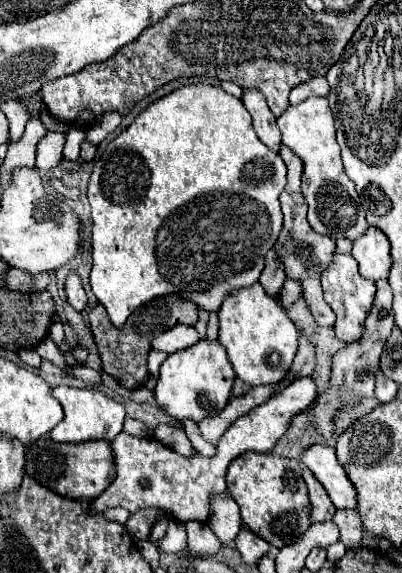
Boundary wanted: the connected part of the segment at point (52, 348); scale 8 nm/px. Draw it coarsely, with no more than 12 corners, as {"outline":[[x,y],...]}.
{"outline":[[49,336],[35,346],[37,354],[65,368],[59,346]]}

